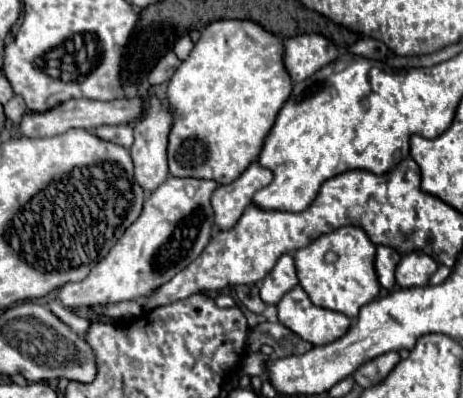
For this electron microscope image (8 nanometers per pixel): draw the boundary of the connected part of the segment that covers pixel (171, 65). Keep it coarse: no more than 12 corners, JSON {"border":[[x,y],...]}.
{"border":[[174,51],[148,73],[152,85],[168,81],[180,65]]}

